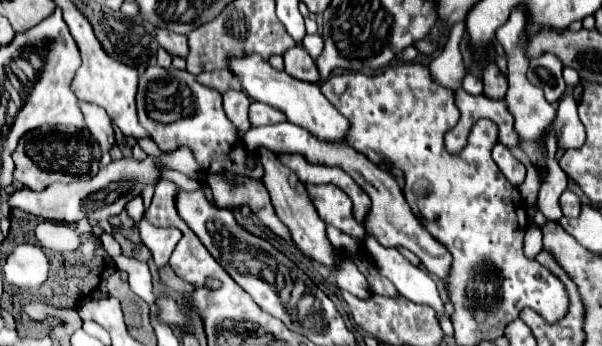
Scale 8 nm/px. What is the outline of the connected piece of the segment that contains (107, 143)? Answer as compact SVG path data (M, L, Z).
M80 102L80 110L84 114L84 120L92 132L92 136L98 140L104 152L108 152L114 146L114 130L110 124L110 116L96 104L90 102Z

